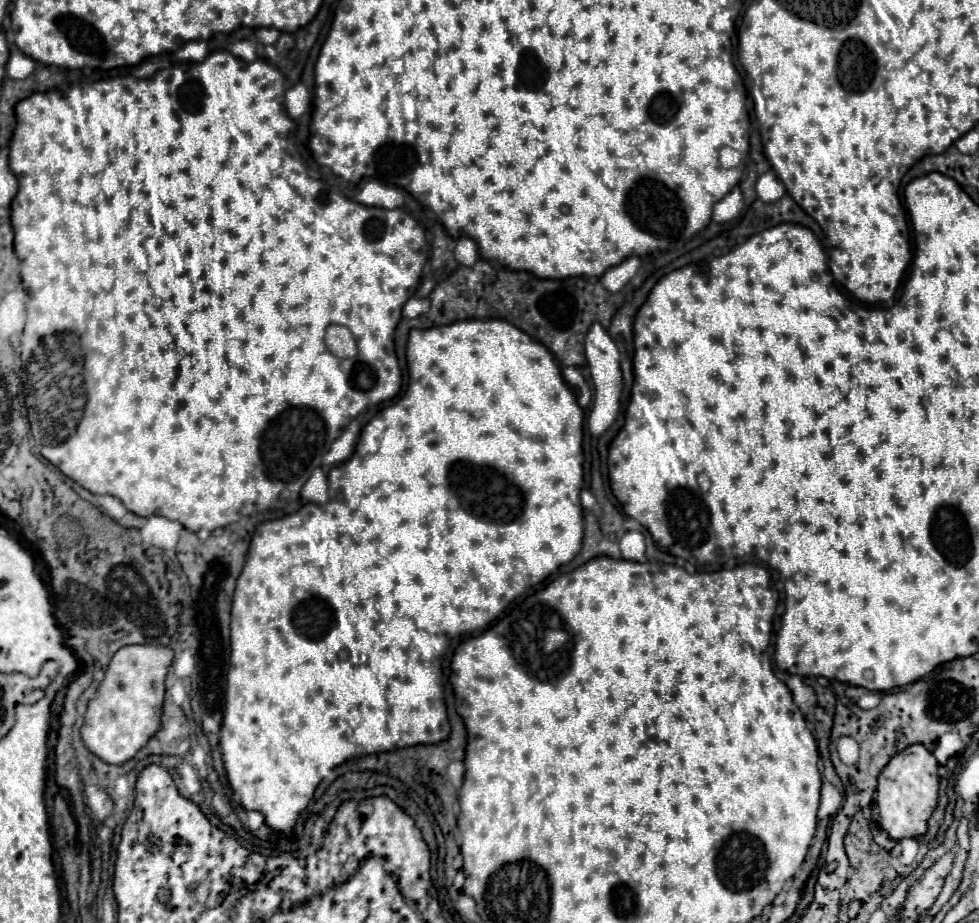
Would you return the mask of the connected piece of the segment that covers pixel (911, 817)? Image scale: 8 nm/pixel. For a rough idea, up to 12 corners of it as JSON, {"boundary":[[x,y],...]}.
{"boundary":[[924,744],[878,774],[874,818],[894,840],[922,836],[938,802]]}

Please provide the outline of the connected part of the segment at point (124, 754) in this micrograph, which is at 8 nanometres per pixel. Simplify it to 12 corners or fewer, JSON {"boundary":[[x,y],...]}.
{"boundary":[[166,646],[120,648],[88,702],[86,748],[130,760],[160,728]]}

